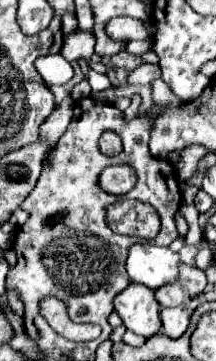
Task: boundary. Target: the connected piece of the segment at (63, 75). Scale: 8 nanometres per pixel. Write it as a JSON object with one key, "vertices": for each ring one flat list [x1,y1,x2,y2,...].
{"vertices":[[41,56,35,60,35,68,45,80,47,86,57,86,57,84,67,84,73,78,73,68,71,64,61,56]]}

